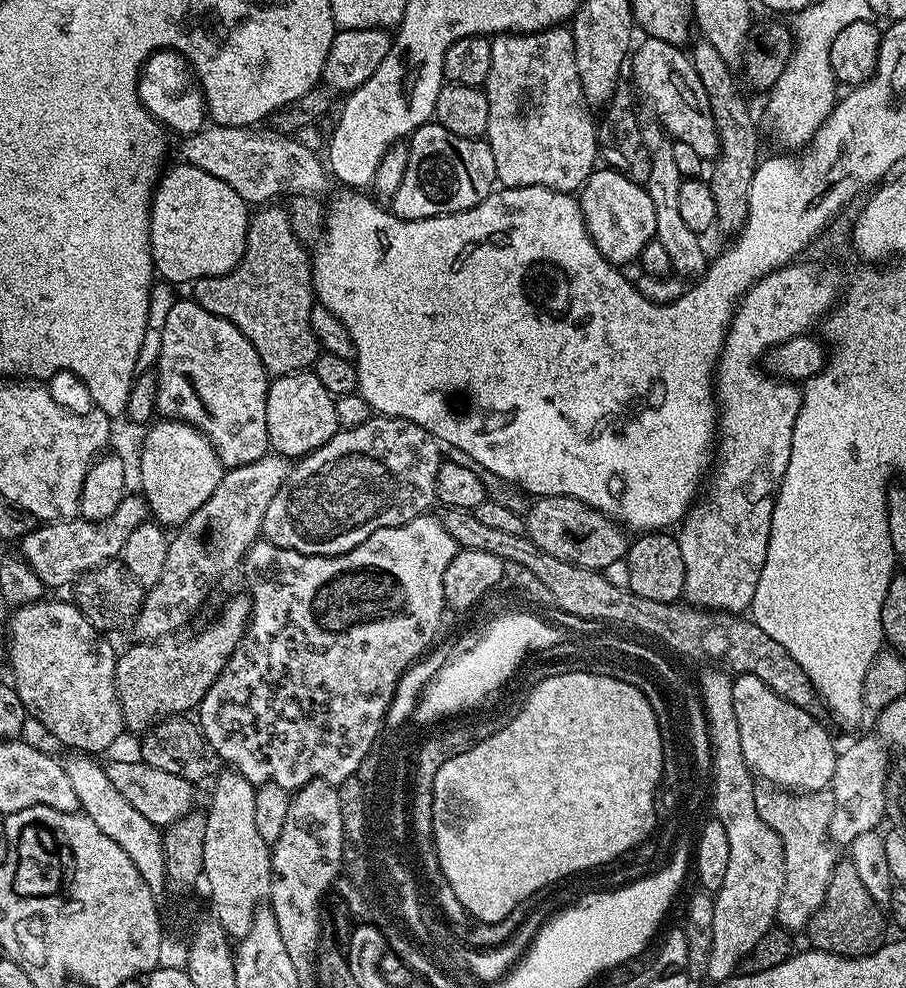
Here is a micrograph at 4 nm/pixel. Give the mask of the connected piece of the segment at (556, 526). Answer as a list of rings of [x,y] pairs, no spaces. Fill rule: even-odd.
[[[542,496],[535,503],[536,505],[526,512],[526,535],[546,554],[554,554],[554,558],[562,558],[562,562],[570,562],[574,566],[597,570],[604,570],[610,564],[627,557],[629,537],[623,536],[625,533],[619,523],[613,522],[597,508],[591,508],[588,504],[569,496]]]

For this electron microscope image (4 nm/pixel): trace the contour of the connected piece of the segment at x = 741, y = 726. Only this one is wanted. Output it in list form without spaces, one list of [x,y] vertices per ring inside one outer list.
[[[757,677],[740,680],[736,686],[735,700],[734,714],[738,720],[738,738],[742,738],[742,758],[749,772],[761,781],[792,794],[823,792],[831,785],[838,748],[832,745],[827,730],[815,720],[816,716],[811,711],[782,699]]]

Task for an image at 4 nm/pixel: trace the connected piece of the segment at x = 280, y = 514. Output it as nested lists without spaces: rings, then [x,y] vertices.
[[[373,415],[372,419],[362,422],[362,426],[345,428],[337,432],[334,438],[330,438],[330,442],[326,442],[318,450],[309,452],[308,455],[299,457],[295,461],[294,467],[289,471],[288,479],[284,481],[278,494],[274,494],[274,502],[270,502],[270,506],[266,506],[266,518],[262,529],[263,539],[268,539],[269,545],[285,548],[305,556],[341,556],[346,554],[350,550],[354,550],[354,546],[366,542],[366,538],[370,538],[370,534],[374,534],[374,530],[402,526],[414,518],[425,515],[431,509],[428,507],[437,503],[436,483],[441,463],[442,445],[440,441],[426,430],[422,430],[422,426],[409,420],[399,420],[397,416]]]

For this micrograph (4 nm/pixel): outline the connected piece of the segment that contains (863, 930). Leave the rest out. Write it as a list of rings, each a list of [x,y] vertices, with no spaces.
[[[842,860],[832,871],[830,886],[827,887],[826,898],[823,899],[822,906],[814,912],[804,930],[811,942],[809,945],[817,951],[838,953],[840,956],[868,956],[869,953],[876,951],[883,941],[884,920],[886,924],[883,909],[868,894],[852,862]]]

